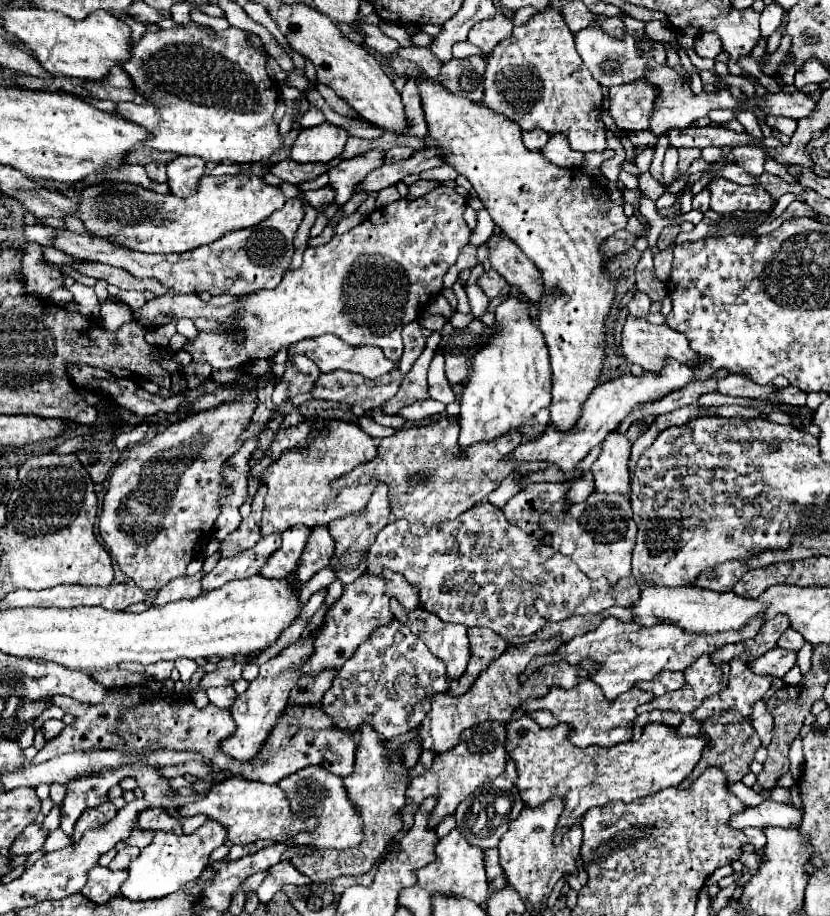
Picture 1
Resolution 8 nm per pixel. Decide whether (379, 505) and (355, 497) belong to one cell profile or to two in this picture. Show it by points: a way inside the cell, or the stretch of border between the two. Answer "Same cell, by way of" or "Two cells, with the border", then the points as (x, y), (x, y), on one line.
Two cells, with the border (327, 526), (333, 519), (344, 518), (348, 514), (358, 514), (359, 511), (363, 511), (367, 506), (368, 500), (371, 500), (378, 482)

